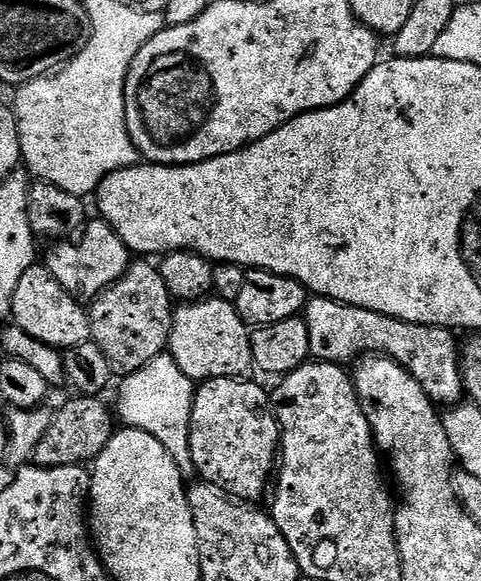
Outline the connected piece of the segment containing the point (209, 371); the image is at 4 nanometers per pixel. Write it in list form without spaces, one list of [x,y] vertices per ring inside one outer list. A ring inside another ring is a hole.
[[[207,297],[197,303],[183,303],[175,310],[168,353],[189,379],[245,380],[246,374],[255,370],[251,334],[235,304]]]

